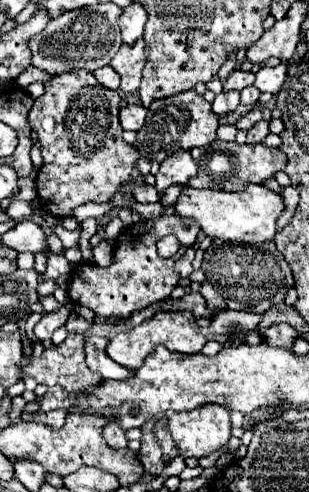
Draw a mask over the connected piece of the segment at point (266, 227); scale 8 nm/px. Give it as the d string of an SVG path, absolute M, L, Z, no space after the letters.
M248 184L244 192L196 190L188 186L180 192L174 210L180 218L192 218L194 222L198 222L204 234L210 238L228 242L266 242L274 240L276 220L284 210L284 200L280 194L256 184Z

